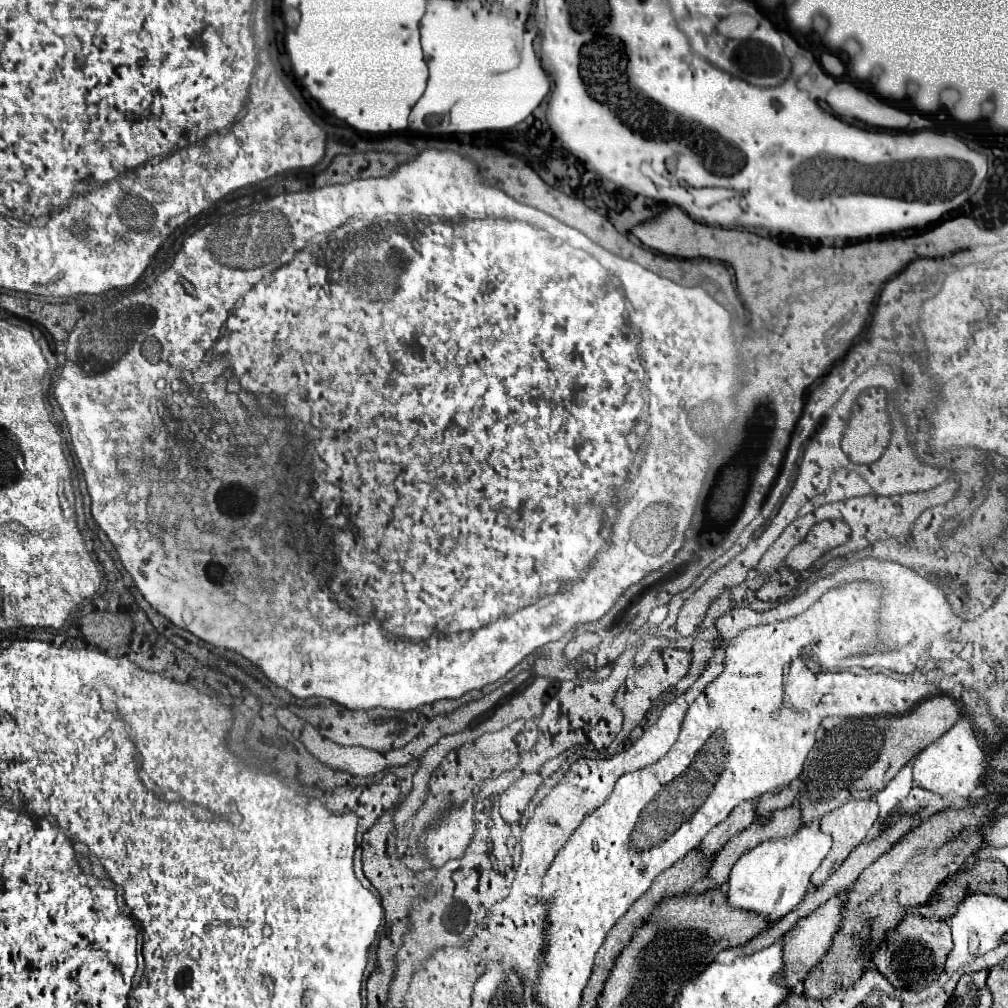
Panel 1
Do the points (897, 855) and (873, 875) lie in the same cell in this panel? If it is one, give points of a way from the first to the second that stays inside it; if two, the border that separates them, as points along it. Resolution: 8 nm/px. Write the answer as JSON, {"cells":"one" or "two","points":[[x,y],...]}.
{"cells":"one","points":[[883,876]]}

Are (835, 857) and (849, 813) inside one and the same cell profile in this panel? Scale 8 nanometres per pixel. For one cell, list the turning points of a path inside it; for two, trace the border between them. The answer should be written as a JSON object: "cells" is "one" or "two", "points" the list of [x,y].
{"cells":"one","points":[[842,823]]}

